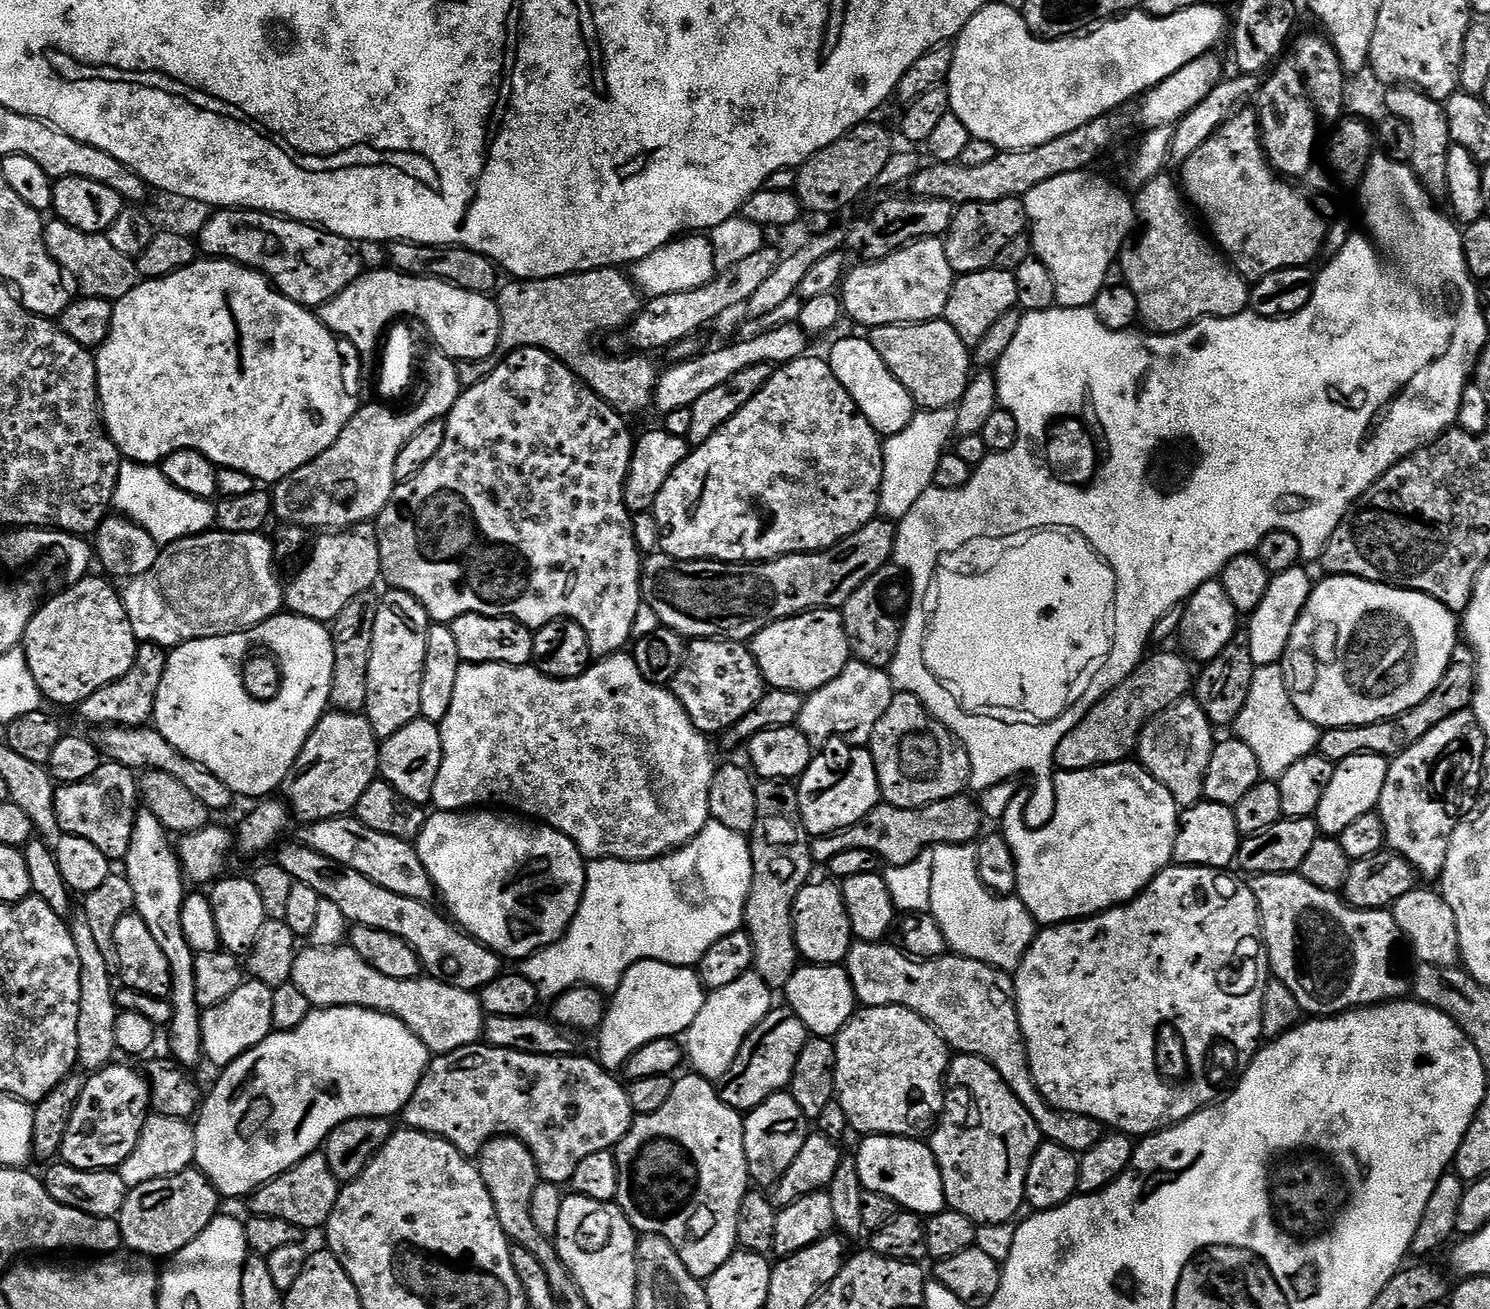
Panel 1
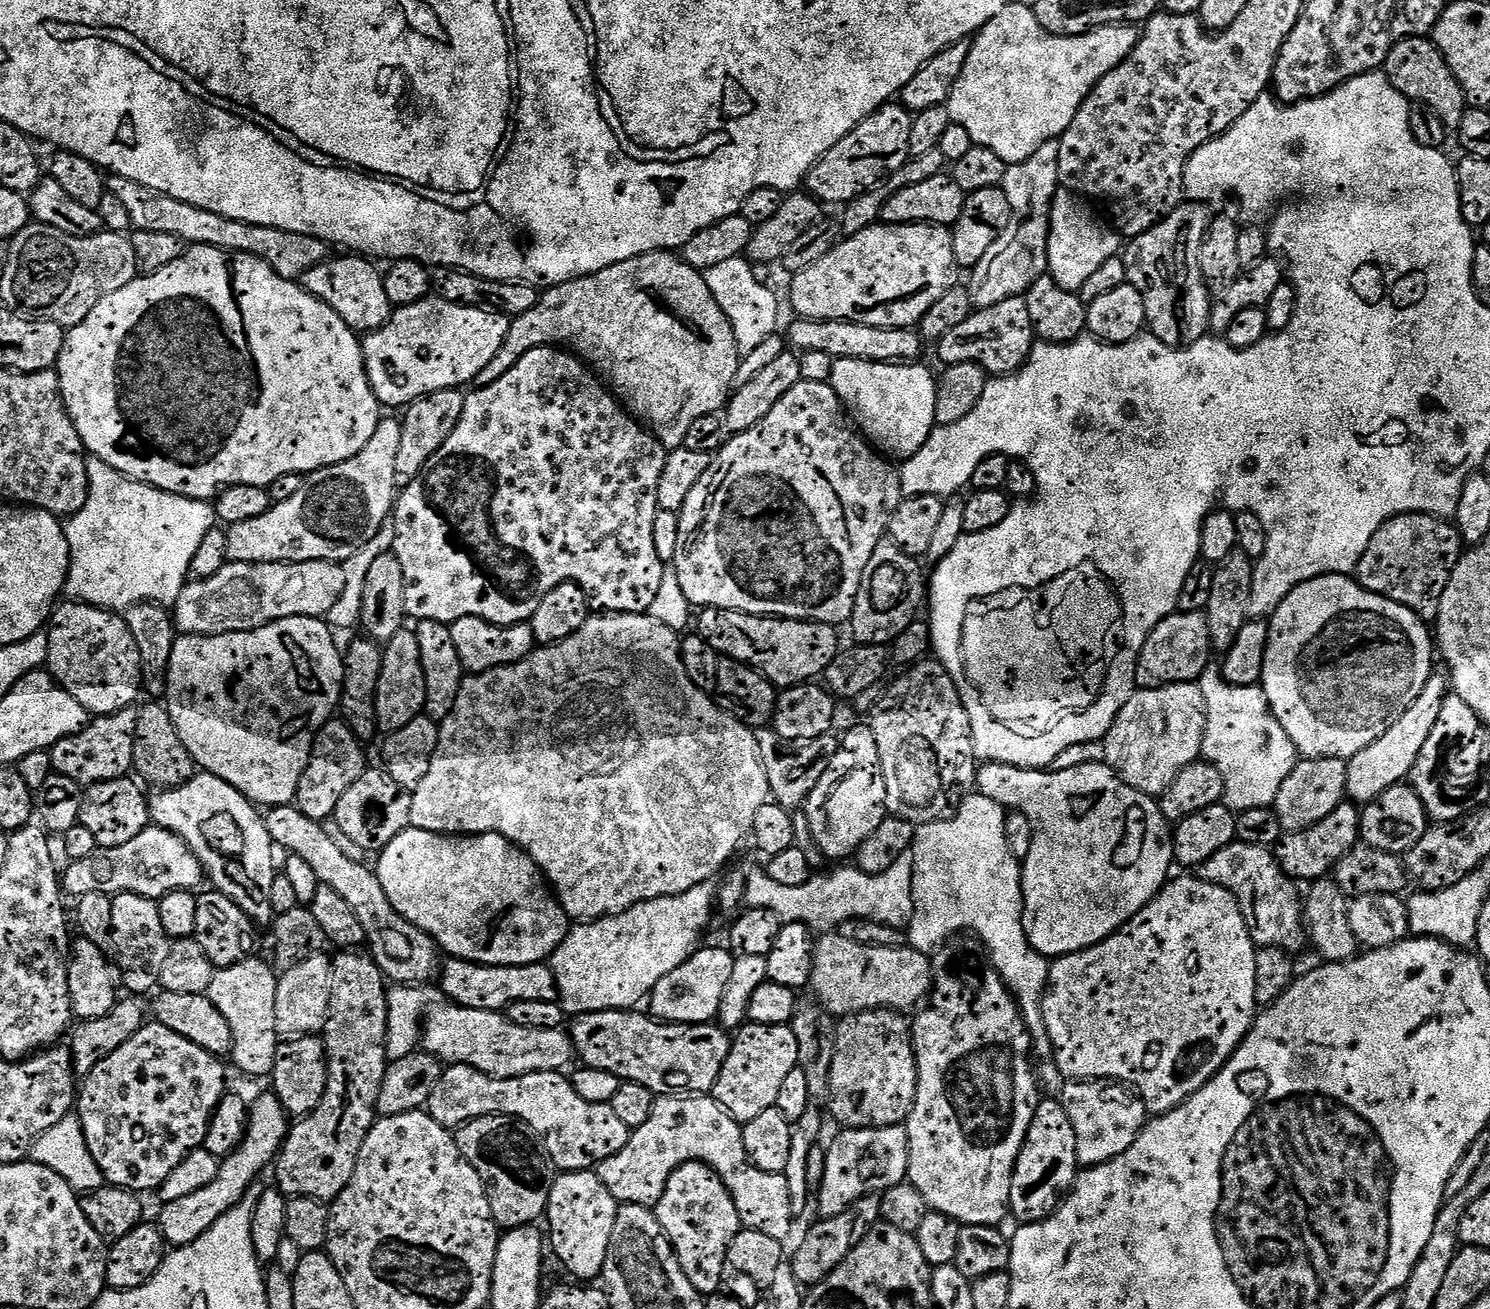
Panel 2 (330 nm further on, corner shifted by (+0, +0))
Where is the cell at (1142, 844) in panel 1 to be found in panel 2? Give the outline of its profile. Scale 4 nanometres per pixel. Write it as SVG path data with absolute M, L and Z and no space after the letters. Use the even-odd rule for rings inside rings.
M987 762L979 765L976 773L975 791L979 795L998 802L1005 810L1021 812L1026 818L1032 820L1036 827L1036 841L1027 860L1023 861L1022 871L1024 873L1024 899L1026 901L1026 927L1028 929L1028 940L1032 949L1045 958L1055 958L1074 954L1102 942L1113 936L1124 924L1130 924L1136 919L1137 914L1142 911L1152 899L1159 894L1160 889L1168 883L1170 873L1174 868L1174 853L1172 850L1173 829L1170 822L1162 814L1159 803L1153 797L1131 788L1128 783L1120 779L1119 774L1107 764L1080 764L1076 772L1056 772L1057 770L1041 770L1038 768L1015 768L1009 764L990 764Z

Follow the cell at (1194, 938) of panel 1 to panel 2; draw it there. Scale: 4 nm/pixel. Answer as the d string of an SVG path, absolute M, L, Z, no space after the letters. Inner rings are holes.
M1184 875L1188 876L1180 876L1177 880L1176 877L1169 879L1160 889L1159 894L1137 914L1136 919L1130 924L1124 924L1110 938L1081 952L1055 957L1050 964L1050 983L1044 996L1044 1021L1052 1039L1052 1052L1057 1066L1060 1067L1060 1073L1072 1082L1077 1080L1123 1082L1135 1089L1152 1114L1172 1112L1179 1104L1185 1104L1195 1092L1205 1088L1222 1071L1229 1058L1247 1038L1248 1031L1252 1029L1258 1015L1258 1007L1256 1008L1258 945L1252 938L1247 916L1240 909L1240 903L1236 901L1236 896L1232 892L1227 892L1222 886L1214 886L1210 882L1201 880L1199 875Z

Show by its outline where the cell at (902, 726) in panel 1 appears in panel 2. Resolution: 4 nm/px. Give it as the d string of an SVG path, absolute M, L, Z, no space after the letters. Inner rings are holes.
M932 658L909 667L907 672L902 680L891 683L886 698L873 709L870 727L874 742L878 742L878 754L882 758L888 811L891 815L919 826L953 815L966 797L973 795L978 757L972 741L969 705L960 697L963 696L962 690L954 682L952 675Z

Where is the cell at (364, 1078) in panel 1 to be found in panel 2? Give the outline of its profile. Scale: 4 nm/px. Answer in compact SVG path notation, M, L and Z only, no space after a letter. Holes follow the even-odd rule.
M267 1095L251 1101L244 1141L229 1156L220 1160L220 1169L214 1182L210 1182L210 1186L202 1186L202 1190L194 1190L194 1194L186 1194L186 1198L178 1198L178 1202L170 1202L161 1207L158 1227L164 1236L165 1245L173 1249L185 1248L187 1244L202 1238L202 1234L206 1234L206 1230L210 1230L210 1226L222 1218L222 1214L229 1212L243 1196L249 1195L248 1187L259 1178L260 1171L267 1164L269 1167L279 1156L280 1147L288 1136L290 1117L277 1096Z

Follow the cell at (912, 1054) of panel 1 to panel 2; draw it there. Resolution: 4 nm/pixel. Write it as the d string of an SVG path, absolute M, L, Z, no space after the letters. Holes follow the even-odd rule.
M896 1010L856 1012L836 1025L836 1053L830 1074L832 1116L845 1129L891 1128L907 1121L916 1101L916 1050L910 1024Z

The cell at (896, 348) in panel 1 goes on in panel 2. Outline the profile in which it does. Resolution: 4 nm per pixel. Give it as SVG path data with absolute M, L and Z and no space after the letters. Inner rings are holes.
M797 318L786 331L786 340L797 353L817 352L838 360L873 360L879 364L916 362L926 347L919 331L912 328L879 328L849 320L805 320Z

